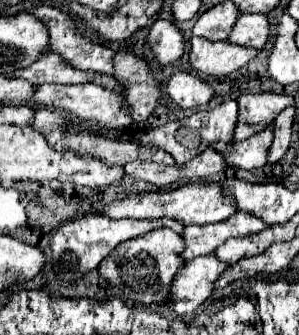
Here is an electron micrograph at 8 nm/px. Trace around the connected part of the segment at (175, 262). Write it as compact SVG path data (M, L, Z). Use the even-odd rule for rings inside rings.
M154 229L154 233L146 233L146 237L134 237L118 245L118 249L114 249L114 253L100 263L98 273L108 281L110 287L122 289L132 301L140 299L144 305L162 305L168 299L172 277L184 265L178 255L182 249L184 245L178 233L172 229Z

